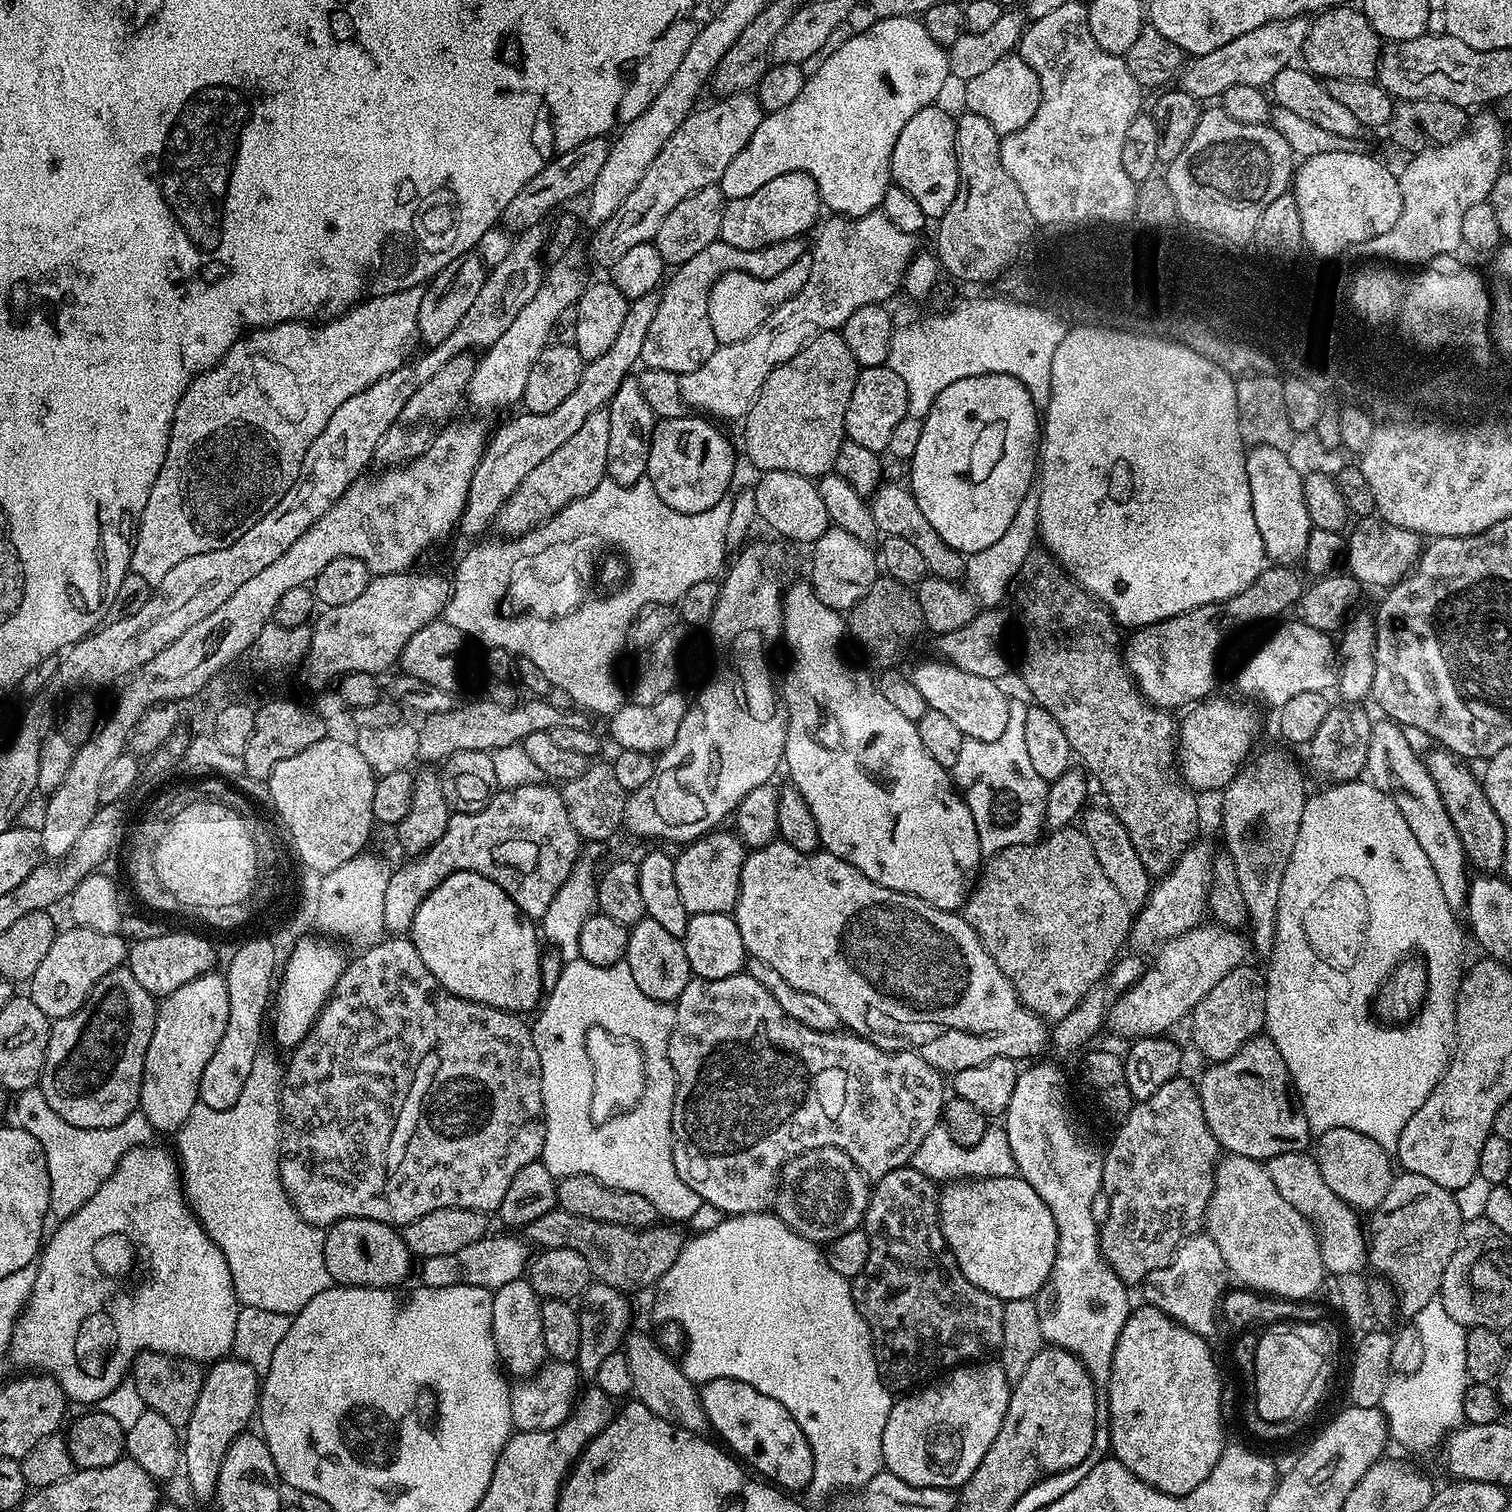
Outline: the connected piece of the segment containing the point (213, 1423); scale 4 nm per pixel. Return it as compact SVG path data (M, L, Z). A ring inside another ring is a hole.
M234 1356L215 1361L207 1369L190 1422L182 1429L182 1476L188 1479L189 1490L198 1499L211 1501L215 1497L218 1470L222 1470L226 1450L257 1415L259 1385L260 1376L255 1369Z

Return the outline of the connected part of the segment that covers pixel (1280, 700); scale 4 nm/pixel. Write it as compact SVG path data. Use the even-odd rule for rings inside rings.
M1285 619L1281 628L1276 628L1268 636L1268 641L1245 662L1236 676L1236 688L1244 696L1253 696L1264 704L1269 704L1272 710L1278 710L1290 698L1307 692L1327 693L1328 688L1335 689L1338 684L1338 648L1333 637L1327 632L1304 623L1303 619Z

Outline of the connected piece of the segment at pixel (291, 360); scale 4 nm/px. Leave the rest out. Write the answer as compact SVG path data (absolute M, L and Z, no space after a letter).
M407 288L394 294L371 297L357 304L356 307L349 308L344 315L327 322L317 323L315 326L309 326L304 322L289 322L274 324L270 328L258 328L236 340L234 346L230 346L228 353L209 372L203 372L201 376L197 376L188 385L186 394L178 402L170 430L166 458L162 462L162 470L150 490L150 498L146 498L146 506L140 515L140 523L132 545L131 575L139 578L145 584L158 585L162 582L162 578L166 578L166 574L170 574L170 570L174 566L178 566L178 562L182 562L194 554L206 554L210 550L222 550L226 546L230 546L235 540L242 538L242 534L246 534L246 530L250 530L250 526L254 526L254 522L258 522L266 514L270 514L270 510L274 510L274 506L278 506L278 502L282 502L282 498L288 493L290 486L294 486L294 482L300 477L300 464L304 461L306 450L310 446L310 442L314 442L314 438L318 438L318 434L322 434L326 422L330 422L330 414L334 414L334 410L338 410L338 406L342 406L342 402L346 402L346 398L366 390L371 384L378 382L378 378L398 370L413 355L412 347L418 344L420 334L418 306L421 302L421 289Z

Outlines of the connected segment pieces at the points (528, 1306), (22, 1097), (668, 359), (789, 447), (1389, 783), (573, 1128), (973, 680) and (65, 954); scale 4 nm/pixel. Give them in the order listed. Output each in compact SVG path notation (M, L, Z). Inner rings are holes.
M527 1279L506 1282L492 1292L492 1333L498 1358L509 1377L527 1378L544 1367L548 1351L542 1342L541 1297L536 1295Z
M38 1086L15 1093L13 1100L16 1100L12 1104L12 1112L16 1115L15 1127L26 1130L26 1134L34 1134L34 1138L42 1142L46 1166L50 1170L50 1212L56 1218L73 1216L87 1200L94 1198L94 1194L98 1194L98 1186L114 1174L120 1160L131 1148L153 1143L152 1124L139 1110L132 1112L126 1122L118 1122L118 1126L79 1128L70 1126L66 1118L54 1114L50 1102L46 1102L46 1094Z
M797 238L774 242L758 250L738 250L738 246L730 246L719 239L710 246L694 254L690 262L679 265L676 272L667 279L660 292L658 314L650 331L646 333L646 342L642 342L640 364L644 368L654 370L670 370L674 373L698 370L710 354L718 347L714 338L714 326L710 326L710 290L718 278L727 272L745 272L754 278L774 278L774 274L782 274L793 262L798 262L806 254L805 241Z
M839 331L819 332L803 350L794 354L784 364L779 364L762 382L762 390L754 406L743 417L744 452L761 473L786 470L799 476L819 478L833 471L839 448L845 442L846 406L850 406L850 394L854 394L854 382L858 365L850 354L843 335Z
M1380 718L1373 723L1367 779L1382 790L1382 794L1389 796L1394 806L1398 806L1402 818L1406 818L1406 826L1410 826L1414 838L1418 838L1418 846L1422 846L1426 858L1430 858L1430 866L1434 866L1434 874L1438 874L1438 886L1442 886L1446 906L1454 910L1467 909L1470 865L1464 855L1462 838L1458 838L1458 830L1454 830L1454 822L1450 822L1450 814L1446 814L1446 806L1442 806L1442 796L1430 778L1427 763L1416 757L1407 735L1409 733L1395 720Z
M578 959L564 965L558 984L547 993L539 1012L540 1017L536 1024L534 1020L531 1029L542 1078L542 1159L550 1174L557 1178L592 1176L608 1188L642 1194L654 1206L657 1217L668 1222L681 1222L698 1215L702 1209L700 1196L678 1178L672 1153L676 1075L674 1066L670 1066L668 1043L674 1030L675 1007L642 994L638 982L634 982L634 974L630 974L627 959L609 968ZM595 1027L634 1041L644 1056L644 1093L638 1104L620 1113L618 1124L613 1120L604 1124L582 1120L582 1094L586 1092L586 1084L582 1084L584 1036Z
M943 659L928 660L916 669L911 669L910 675L914 686L926 698L929 708L938 710L938 714L946 714L946 718L954 721L954 726L962 730L965 738L994 742L1006 730L1008 721L1009 697L1004 697L1004 692L997 681L990 678L978 678L978 674L970 674L966 670L958 670L954 665Z
M68 926L65 932L63 929L50 946L46 958L42 958L38 970L34 970L30 981L30 995L38 1010L53 1021L77 1012L99 980L125 963L129 945L124 944L122 937L120 934L98 934L89 928L75 926Z

